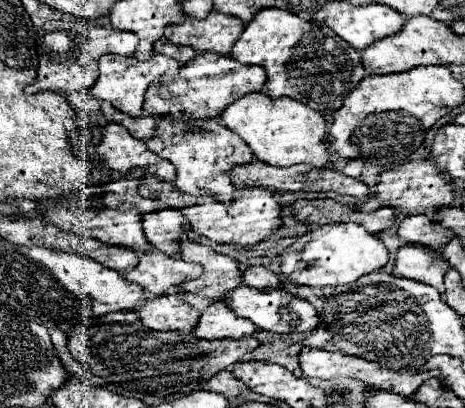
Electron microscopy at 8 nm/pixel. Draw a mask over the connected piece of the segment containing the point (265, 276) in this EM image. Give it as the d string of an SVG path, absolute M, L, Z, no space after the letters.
M246 267L242 269L242 283L246 283L248 287L256 287L256 289L274 289L280 285L280 277L264 267Z

